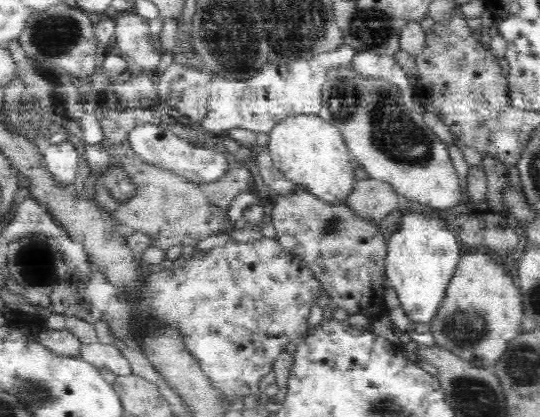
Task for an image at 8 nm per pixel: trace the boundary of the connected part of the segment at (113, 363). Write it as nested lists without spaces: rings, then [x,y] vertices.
[[[107,340],[94,341],[82,345],[80,356],[96,364],[100,369],[109,368],[117,375],[128,376],[131,373],[130,361]]]

